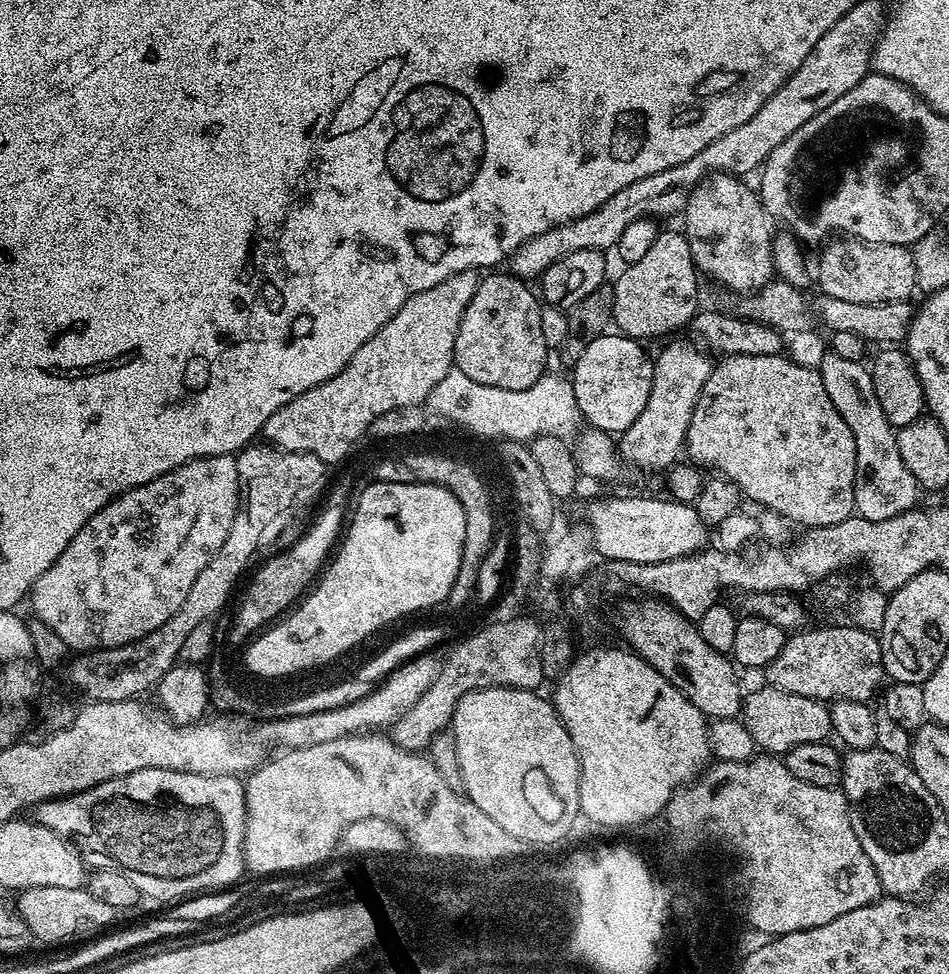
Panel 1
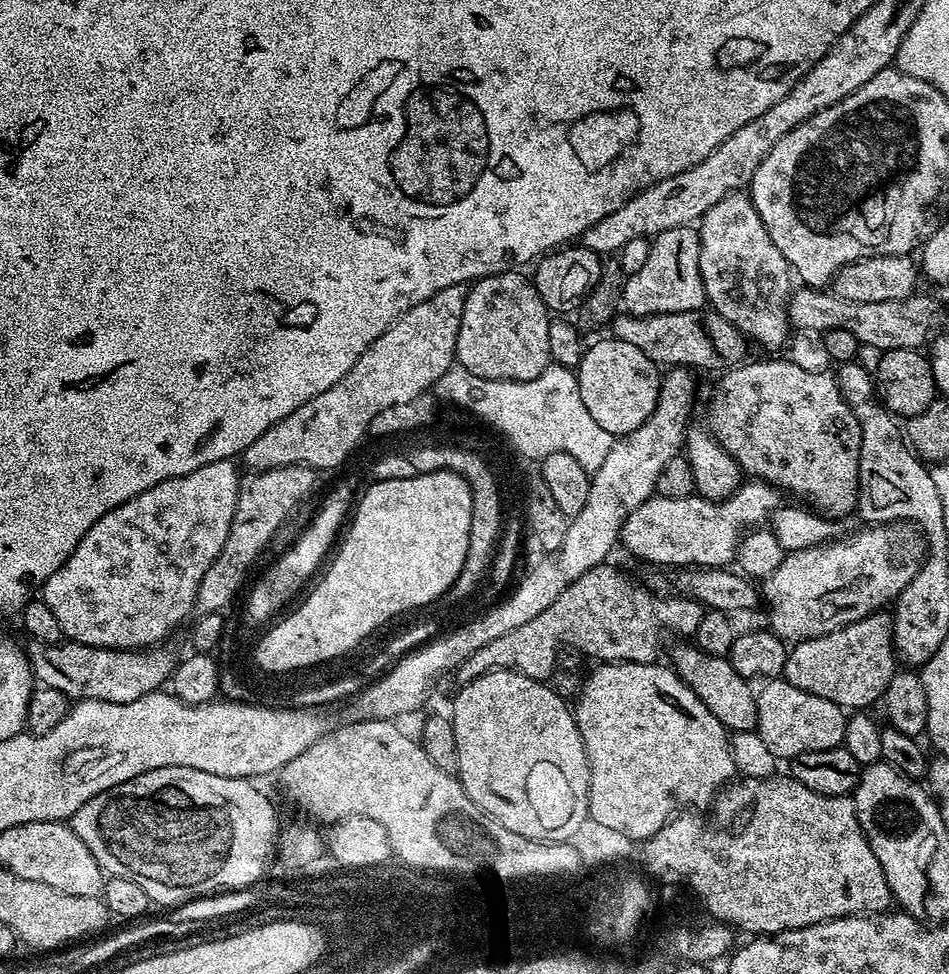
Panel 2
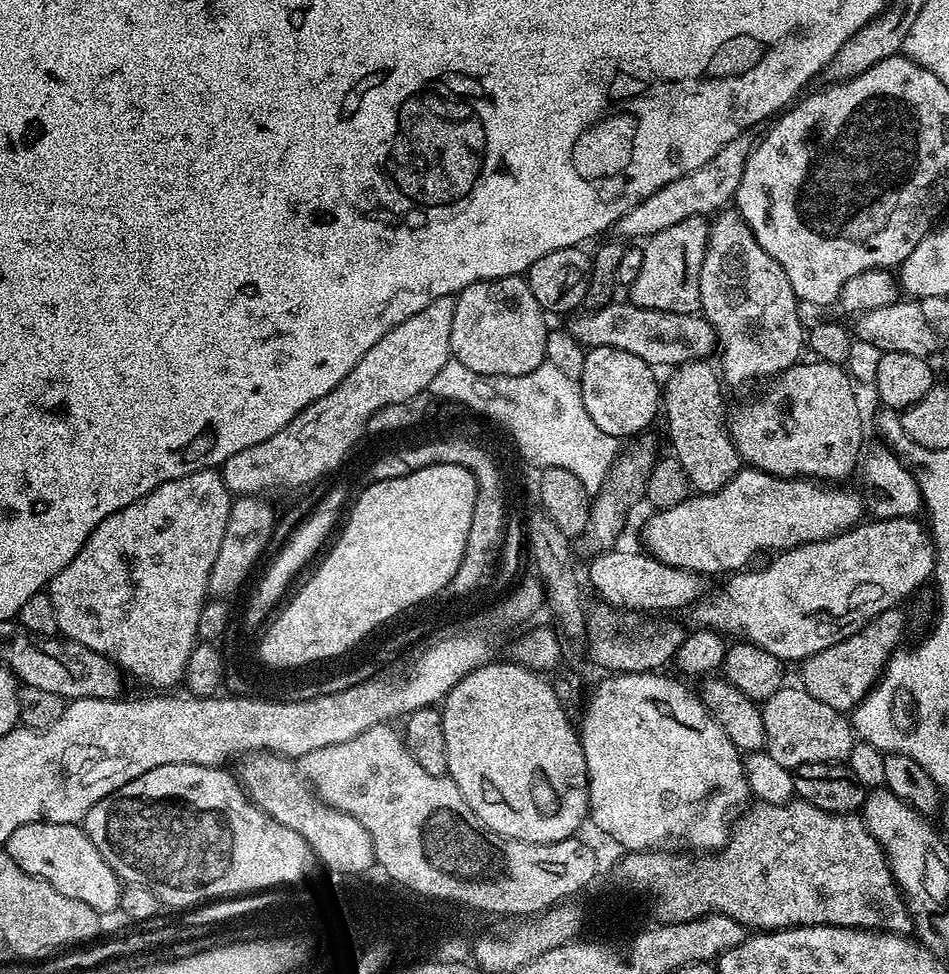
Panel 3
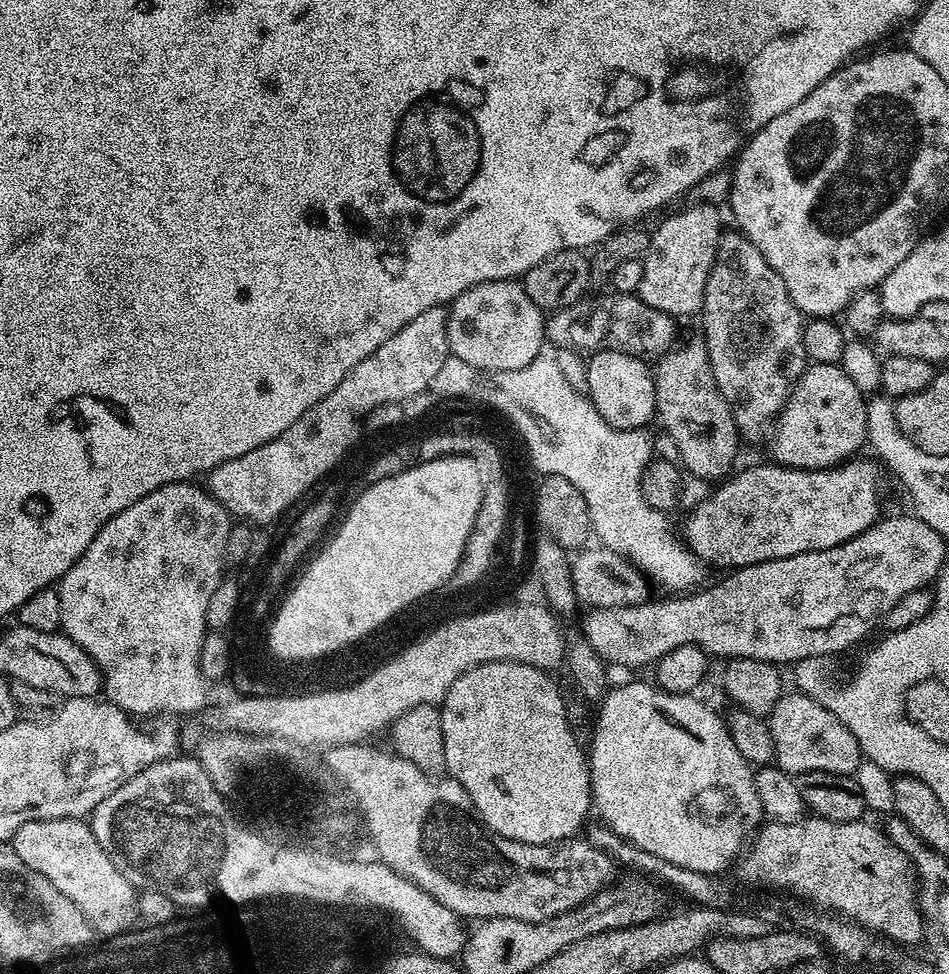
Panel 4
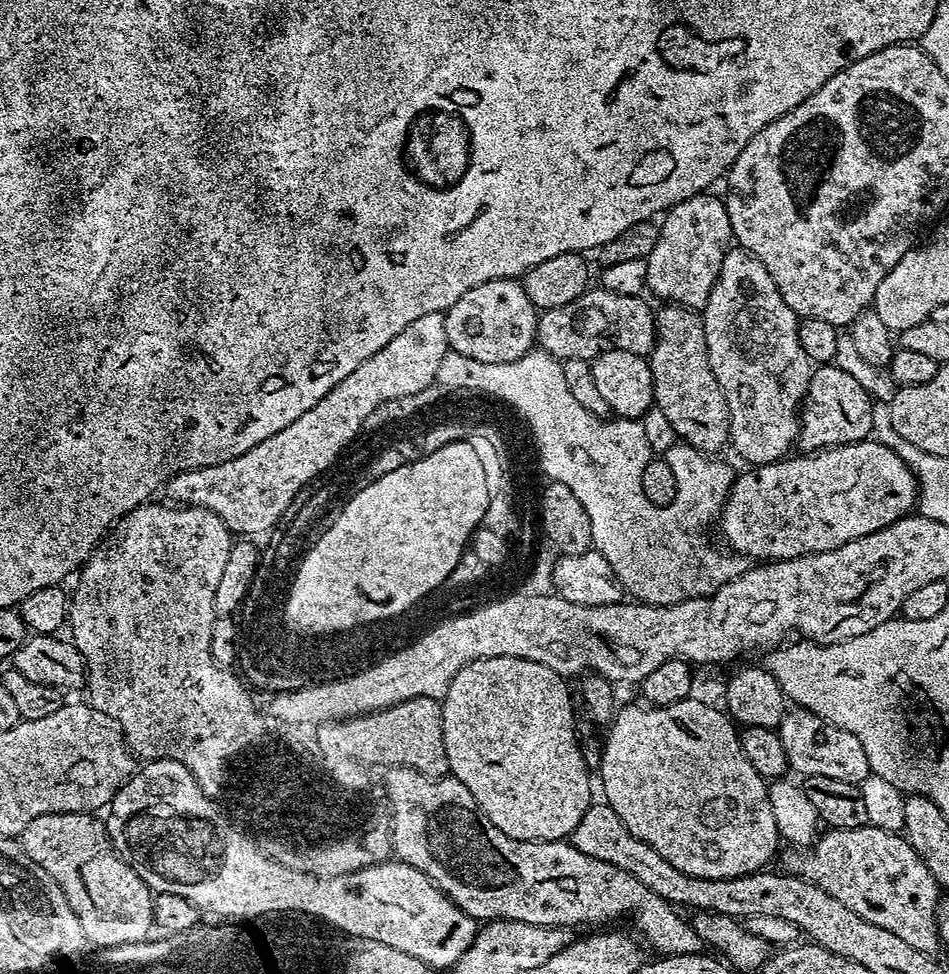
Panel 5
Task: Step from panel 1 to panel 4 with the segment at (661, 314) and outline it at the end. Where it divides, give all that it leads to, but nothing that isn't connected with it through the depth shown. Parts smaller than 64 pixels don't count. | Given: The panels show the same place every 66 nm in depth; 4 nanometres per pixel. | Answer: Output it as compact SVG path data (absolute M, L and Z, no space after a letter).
M696 202L693 208L684 208L668 216L651 233L648 251L643 253L644 269L640 283L639 298L646 306L662 310L667 316L683 318L701 311L708 271L714 266L716 251L720 245L721 209L714 204Z

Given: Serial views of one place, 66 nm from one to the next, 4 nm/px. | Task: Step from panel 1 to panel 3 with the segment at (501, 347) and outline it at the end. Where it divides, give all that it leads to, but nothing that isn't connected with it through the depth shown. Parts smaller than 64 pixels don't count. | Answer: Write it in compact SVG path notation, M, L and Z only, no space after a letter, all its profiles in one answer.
M523 275L479 280L463 288L455 301L454 326L450 326L450 346L452 356L462 362L462 366L470 366L470 370L483 376L521 376L530 374L539 364L545 363L544 351L550 325L544 321L546 313L534 298Z

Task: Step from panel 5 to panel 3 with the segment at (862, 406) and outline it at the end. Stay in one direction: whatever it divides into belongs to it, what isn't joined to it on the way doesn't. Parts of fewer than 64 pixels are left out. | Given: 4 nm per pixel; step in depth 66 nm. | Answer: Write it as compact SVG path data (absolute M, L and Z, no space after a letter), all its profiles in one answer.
M821 360L811 362L812 364L804 364L805 362L798 362L792 368L788 368L775 381L776 384L768 393L765 394L761 400L752 400L749 404L740 404L736 409L729 411L726 416L726 423L728 425L728 432L732 436L734 446L738 450L741 461L745 465L753 468L760 468L764 472L769 472L775 476L790 476L793 478L811 478L817 482L844 482L852 471L857 471L858 465L862 460L862 450L860 447L864 444L864 420L860 417L860 404L856 401L857 389L854 387L854 381L847 371L841 365L827 364Z

